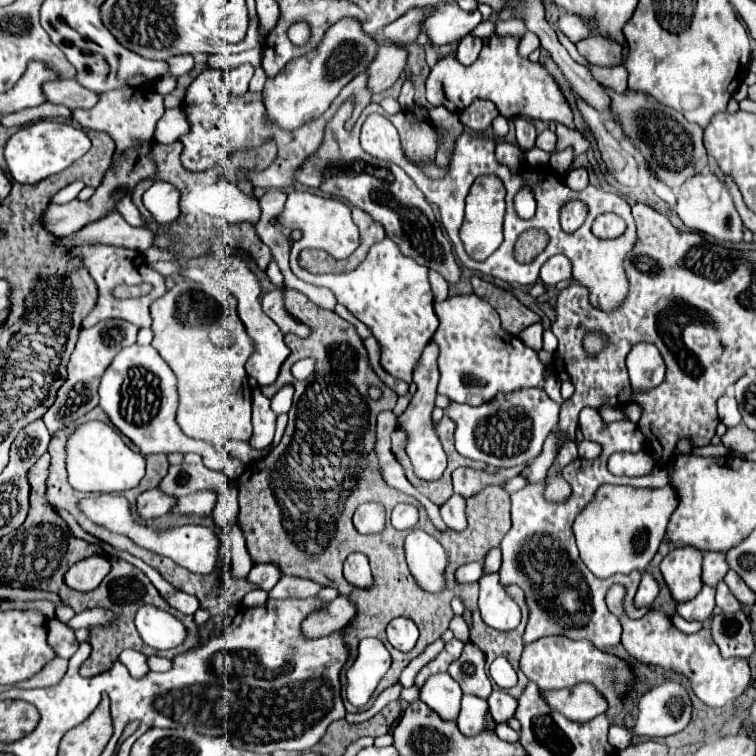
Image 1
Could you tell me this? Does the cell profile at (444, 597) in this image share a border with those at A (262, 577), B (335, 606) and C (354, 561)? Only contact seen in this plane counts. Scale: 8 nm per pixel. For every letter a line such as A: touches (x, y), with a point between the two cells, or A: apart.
A: touches (270, 563)
B: touches (354, 609)
C: touches (370, 569)

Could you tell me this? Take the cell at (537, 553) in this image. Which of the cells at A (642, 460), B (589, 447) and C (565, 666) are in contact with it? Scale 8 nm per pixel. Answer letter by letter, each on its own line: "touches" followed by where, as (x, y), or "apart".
A: touches (626, 475)
B: touches (594, 458)
C: touches (569, 638)

